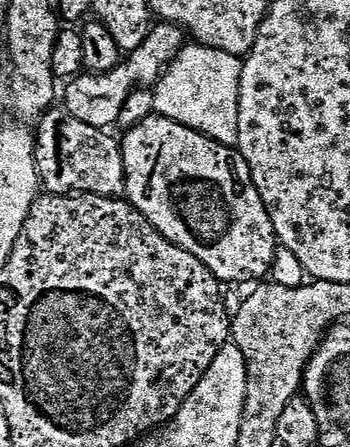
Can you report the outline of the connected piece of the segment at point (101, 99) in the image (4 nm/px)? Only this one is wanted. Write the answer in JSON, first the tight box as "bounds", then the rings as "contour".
{"bounds":[64,23,187,130],"contour":[[[156,23],[147,38],[112,71],[98,75],[83,72],[70,79],[66,83],[68,86],[65,90],[64,111],[70,119],[77,120],[93,130],[113,125],[120,118],[133,90],[137,86],[154,87],[179,51],[184,48],[186,40],[187,36],[182,27],[174,23]]]}

